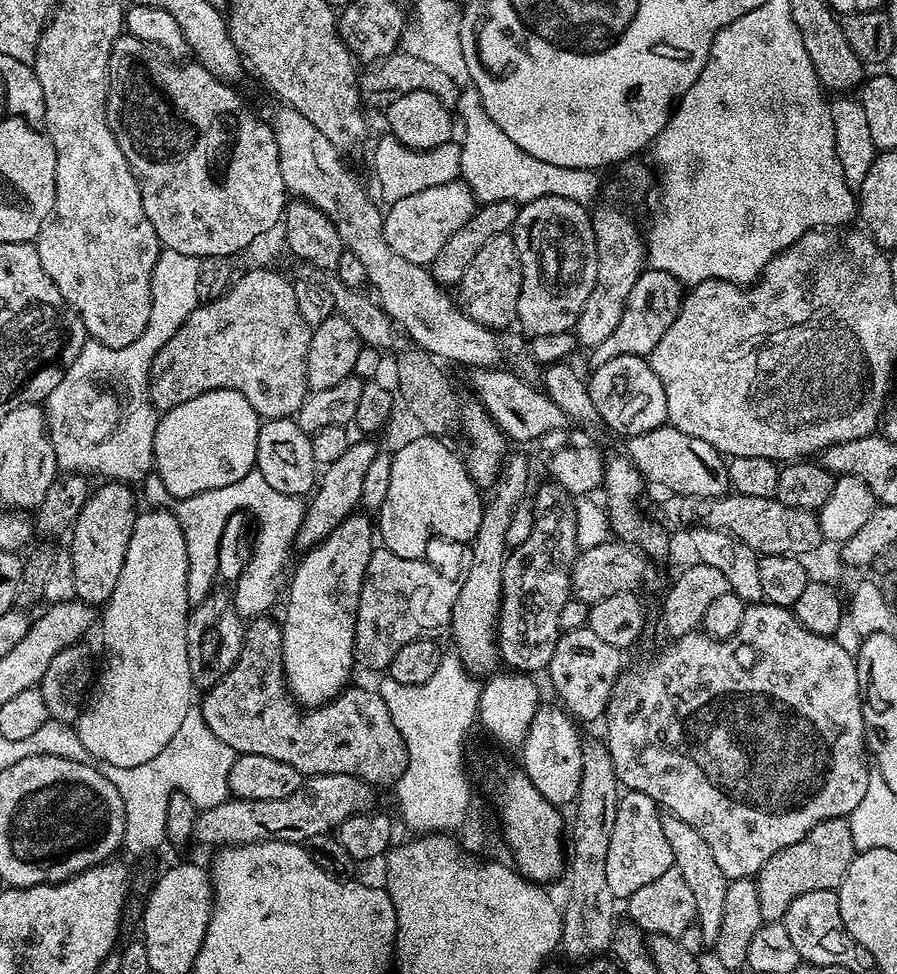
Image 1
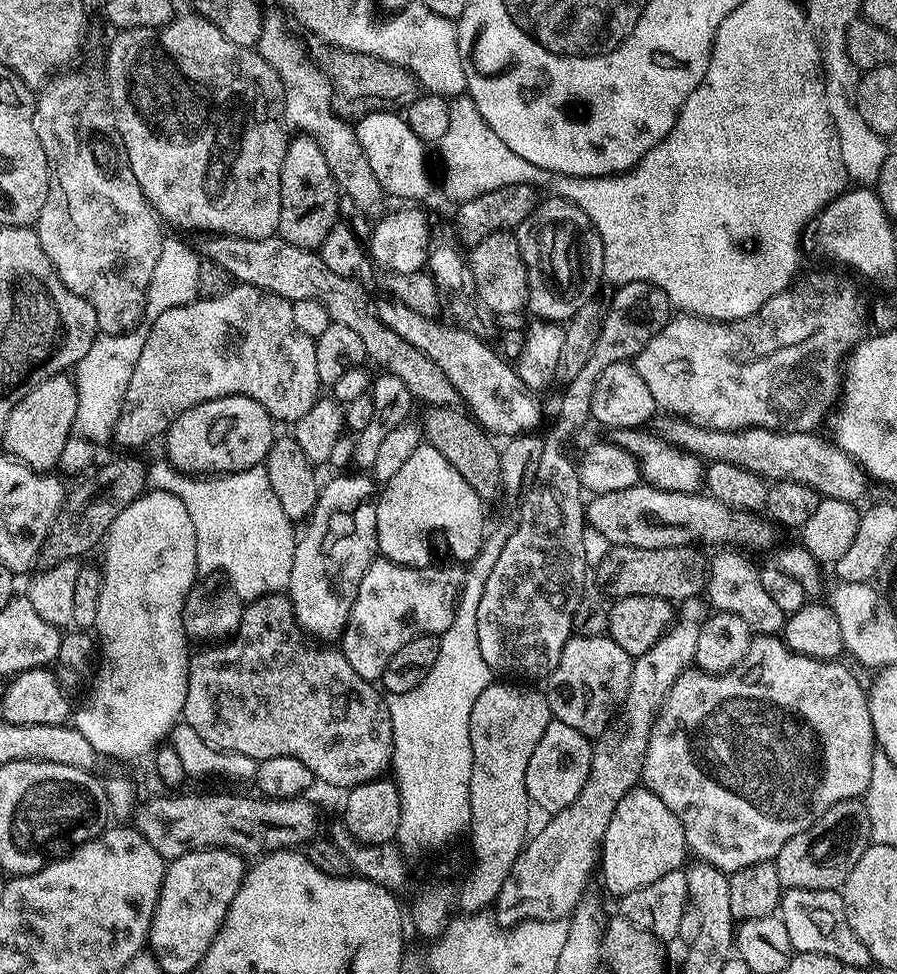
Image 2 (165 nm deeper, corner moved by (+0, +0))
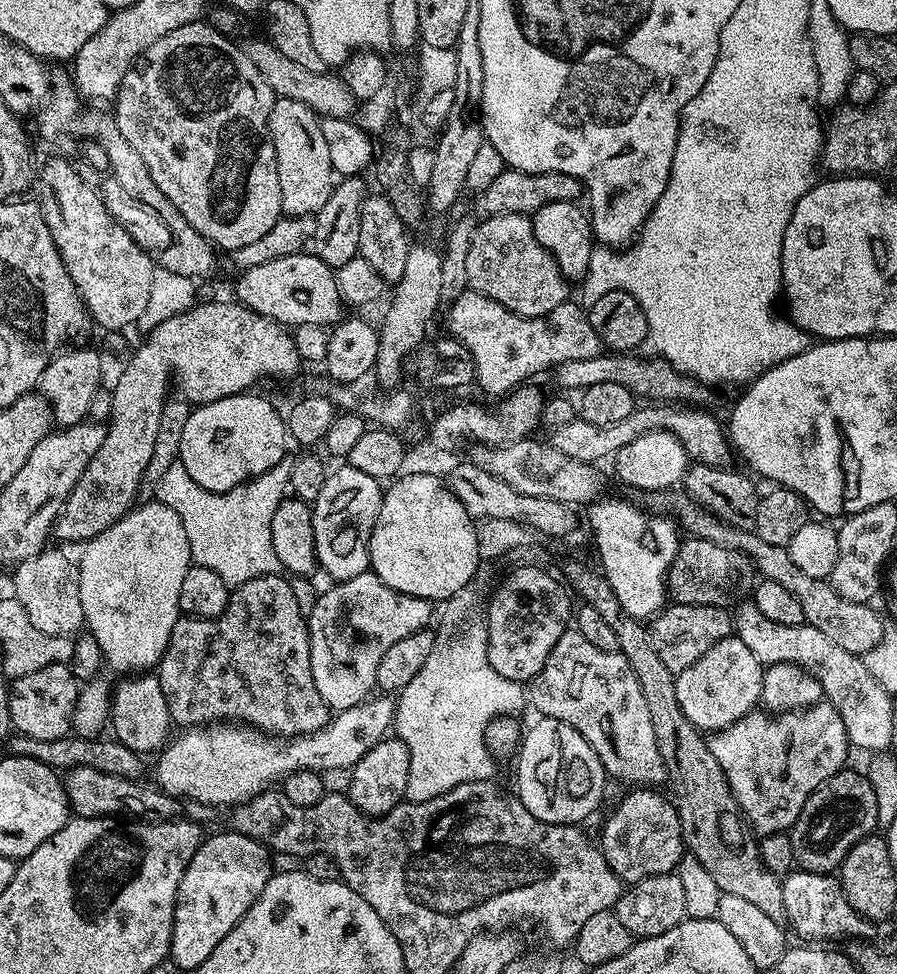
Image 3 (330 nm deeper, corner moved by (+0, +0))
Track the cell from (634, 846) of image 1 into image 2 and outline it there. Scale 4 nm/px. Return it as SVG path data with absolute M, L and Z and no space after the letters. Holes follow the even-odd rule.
M647 786L631 788L618 802L610 826L606 826L604 846L600 850L599 875L604 875L604 888L613 898L630 894L641 886L662 878L662 874L679 872L685 867L684 859L690 856L686 830L682 822Z

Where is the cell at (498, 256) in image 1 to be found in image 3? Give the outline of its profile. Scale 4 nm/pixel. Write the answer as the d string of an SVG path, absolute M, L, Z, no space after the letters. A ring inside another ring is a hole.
M498 214L494 218L481 219L477 223L474 242L470 242L470 250L466 254L466 278L471 291L481 292L486 298L506 306L506 310L519 316L545 316L550 314L550 310L555 310L570 300L570 281L562 274L558 262L554 262L546 246L542 246L542 242L534 238L531 219L522 214Z

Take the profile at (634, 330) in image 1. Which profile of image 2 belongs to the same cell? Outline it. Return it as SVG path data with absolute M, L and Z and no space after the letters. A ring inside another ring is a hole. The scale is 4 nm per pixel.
M635 280L619 285L613 292L616 293L608 308L606 304L590 359L569 384L563 385L564 393L556 404L552 429L543 433L544 445L538 458L538 470L531 473L532 485L520 504L520 521L515 521L510 538L506 538L506 546L502 546L502 554L498 554L498 562L494 562L494 570L490 570L490 578L486 578L484 583L482 602L478 602L478 650L482 650L486 666L490 666L493 673L500 675L501 672L504 678L515 678L520 682L543 681L552 673L554 666L558 666L558 658L562 658L562 650L574 634L574 610L578 610L578 602L586 595L584 583L588 576L590 580L590 567L582 548L586 500L582 495L577 461L568 457L568 443L575 438L576 432L583 430L584 423L592 420L592 399L598 378L602 378L609 366L631 361L674 315L672 303L656 284Z

